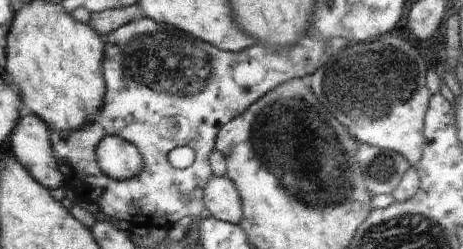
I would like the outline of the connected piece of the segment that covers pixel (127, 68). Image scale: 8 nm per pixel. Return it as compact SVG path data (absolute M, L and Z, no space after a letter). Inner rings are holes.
M144 17L142 20L122 25L108 35L105 44L103 77L106 85L105 107L92 124L69 135L50 130L51 147L57 169L64 177L64 187L69 187L77 203L94 204L105 216L130 223L134 230L153 228L168 229L183 217L200 215L205 209L203 192L214 177L210 167L210 152L215 148L217 131L233 117L246 111L263 94L286 83L294 77L312 75L322 64L327 41L304 36L290 47L262 47L253 45L239 52L224 51L201 40L184 35L179 30L155 23ZM115 136L133 144L141 154L144 168L136 177L128 180L110 178L97 166L95 155L98 143L104 137ZM184 145L194 151L195 161L185 169L171 168L168 155L174 147Z

